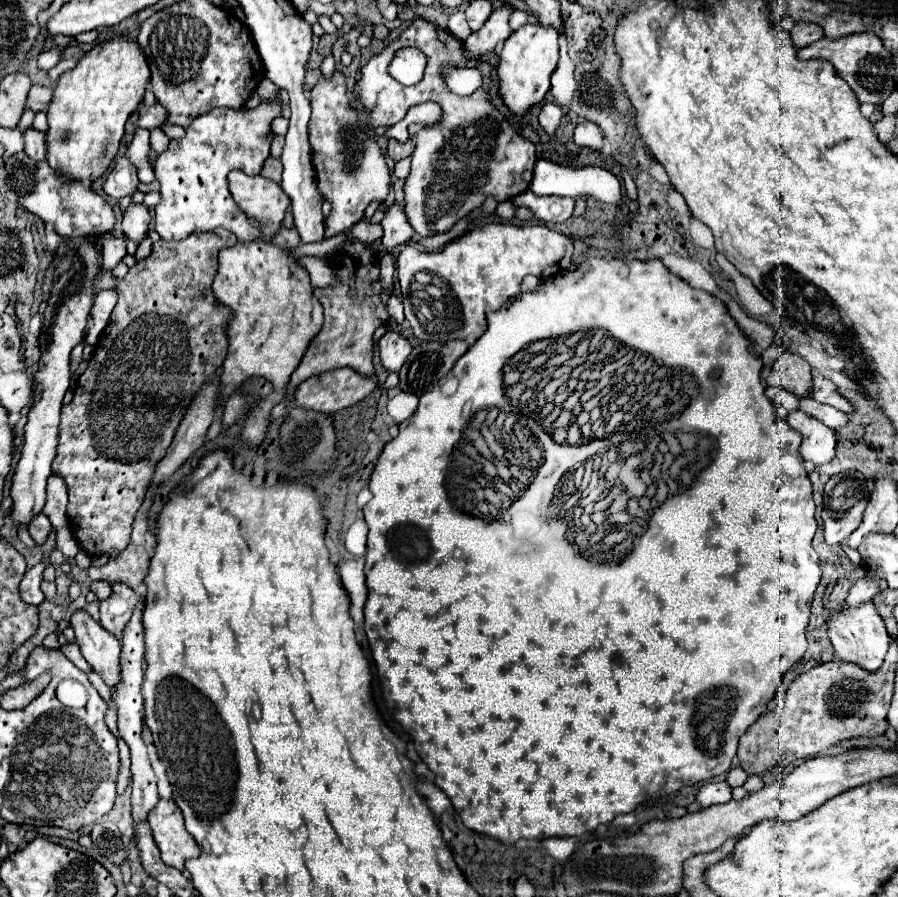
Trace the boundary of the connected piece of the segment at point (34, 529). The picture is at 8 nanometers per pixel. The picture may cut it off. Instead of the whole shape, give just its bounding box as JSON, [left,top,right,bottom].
[30,512,52,544]

